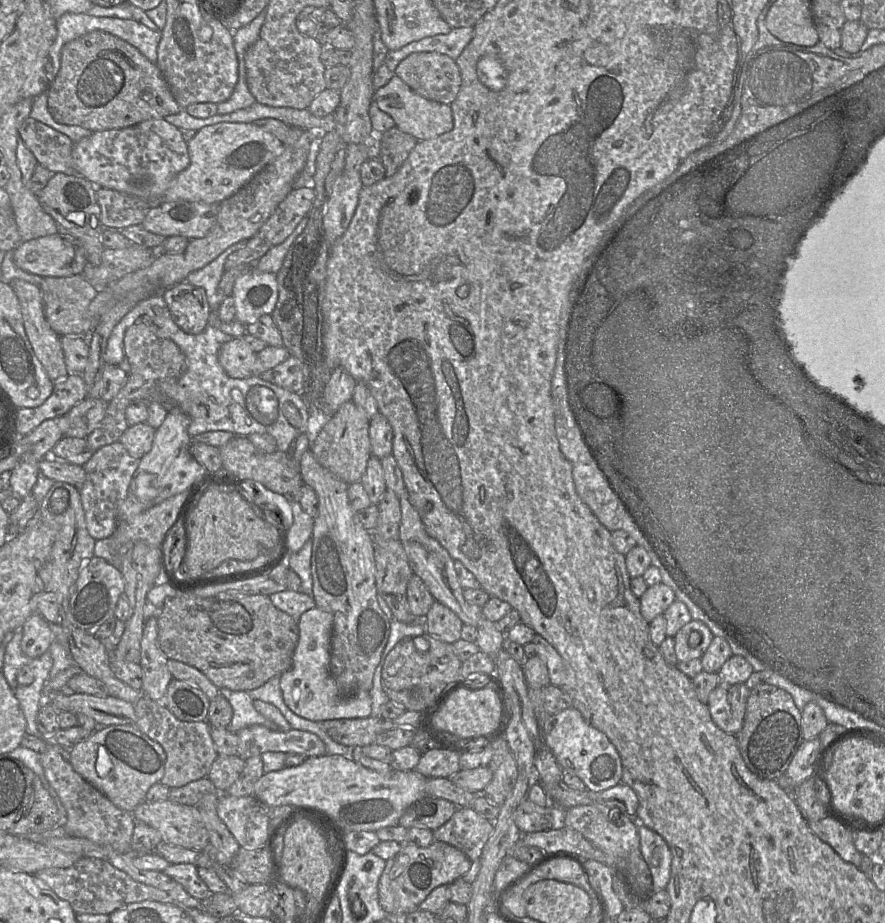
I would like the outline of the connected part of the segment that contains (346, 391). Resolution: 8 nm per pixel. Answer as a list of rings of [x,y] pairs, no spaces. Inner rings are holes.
[[[337,367],[329,372],[322,397],[322,412],[333,415],[342,404],[351,401],[356,385],[354,378],[343,368]]]

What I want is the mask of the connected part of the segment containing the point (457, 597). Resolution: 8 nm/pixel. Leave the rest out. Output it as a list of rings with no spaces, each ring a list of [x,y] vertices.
[[[407,491],[399,496],[399,502],[401,507],[399,540],[404,547],[414,574],[421,577],[435,601],[439,601],[449,607],[459,616],[464,624],[478,627],[482,620],[486,618],[482,607],[472,604],[465,599],[463,594],[464,588],[455,570],[454,559],[435,538],[427,533],[419,513],[409,501]]]

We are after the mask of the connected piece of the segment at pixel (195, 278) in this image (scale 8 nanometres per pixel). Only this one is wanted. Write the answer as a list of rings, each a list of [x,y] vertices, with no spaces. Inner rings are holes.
[[[246,241],[237,242],[229,246],[217,258],[208,263],[201,269],[191,272],[186,281],[194,286],[201,287],[205,290],[207,302],[210,307],[210,312],[218,311],[218,292],[217,287],[219,281],[225,272],[224,264],[227,257],[235,251],[242,249]]]

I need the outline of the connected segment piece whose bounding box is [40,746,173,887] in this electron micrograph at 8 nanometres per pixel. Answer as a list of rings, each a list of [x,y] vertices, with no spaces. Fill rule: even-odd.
[[[48,746],[44,752],[40,753],[40,763],[47,781],[57,792],[67,812],[67,822],[64,825],[67,836],[86,838],[99,845],[111,846],[113,855],[108,861],[138,882],[156,887],[173,880],[163,872],[142,870],[133,864],[133,858],[136,855],[132,850],[131,840],[136,821],[132,813],[116,807],[103,793],[78,774],[70,762],[52,746]]]

